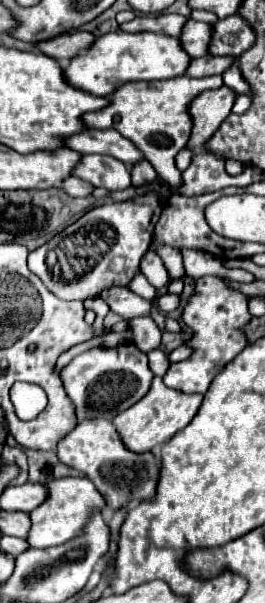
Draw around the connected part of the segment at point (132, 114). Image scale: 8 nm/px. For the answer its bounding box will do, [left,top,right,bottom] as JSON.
[84,75,224,191]

